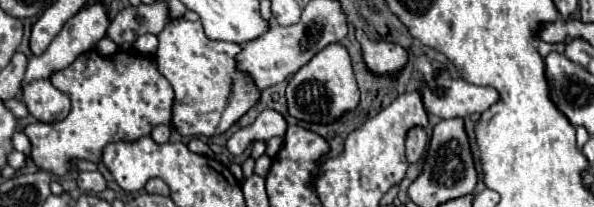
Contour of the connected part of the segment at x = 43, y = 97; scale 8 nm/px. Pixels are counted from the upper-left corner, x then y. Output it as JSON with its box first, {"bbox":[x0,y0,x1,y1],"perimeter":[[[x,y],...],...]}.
{"bbox":[22,79,70,123],"perimeter":[[[48,79],[32,81],[22,89],[22,101],[26,103],[30,115],[42,123],[56,123],[66,119],[70,113],[70,97],[56,89]]]}

